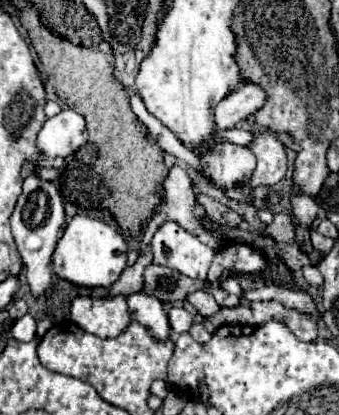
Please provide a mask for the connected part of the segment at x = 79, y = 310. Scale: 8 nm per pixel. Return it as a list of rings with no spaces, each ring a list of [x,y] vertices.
[[[77,296],[71,300],[71,322],[99,338],[113,338],[123,332],[129,322],[129,308],[123,296],[113,298],[87,298]]]

